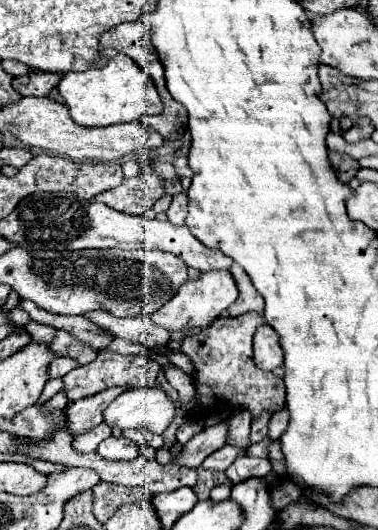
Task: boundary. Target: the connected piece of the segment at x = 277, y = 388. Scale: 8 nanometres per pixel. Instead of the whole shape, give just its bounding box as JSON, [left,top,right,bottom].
[181,314,285,420]

